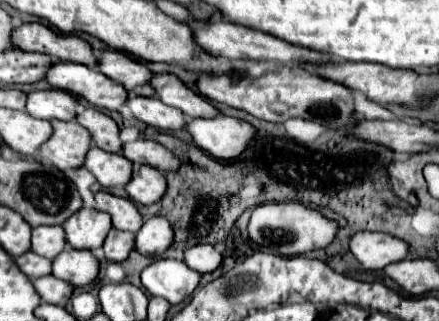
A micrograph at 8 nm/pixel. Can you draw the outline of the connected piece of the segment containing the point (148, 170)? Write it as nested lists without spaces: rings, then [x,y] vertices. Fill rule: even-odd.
[[[141,165],[141,167],[135,167],[133,181],[129,181],[125,189],[135,203],[151,205],[163,199],[167,191],[167,179],[159,169],[151,165]]]

